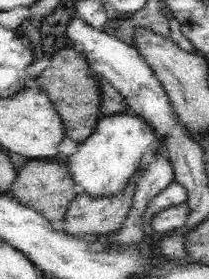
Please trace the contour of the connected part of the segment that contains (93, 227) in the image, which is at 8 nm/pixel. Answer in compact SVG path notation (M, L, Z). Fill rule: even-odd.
M148 156L141 161L140 171L138 171L138 173L132 178L130 185L127 189L125 189L124 193L119 196L95 200L79 192L76 195L76 199L69 203L65 217L58 224L60 229L64 230L71 236L76 236L77 238L82 238L89 242L95 242L103 240L104 238L117 236L124 229L125 221L127 221L130 212L132 211L135 185L137 185L137 181L139 181L141 173L143 173L143 170L147 167L146 160L148 160Z

